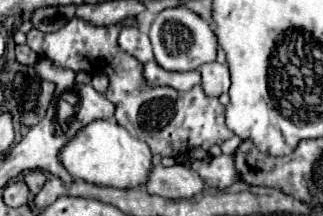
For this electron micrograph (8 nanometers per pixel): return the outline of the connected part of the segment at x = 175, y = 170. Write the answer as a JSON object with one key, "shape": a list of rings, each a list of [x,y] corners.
{"shape":[[[158,165],[150,171],[146,189],[150,195],[158,195],[164,199],[182,199],[182,197],[192,197],[198,195],[206,183],[200,179],[200,175],[186,167],[186,165],[172,165],[164,167]]]}

